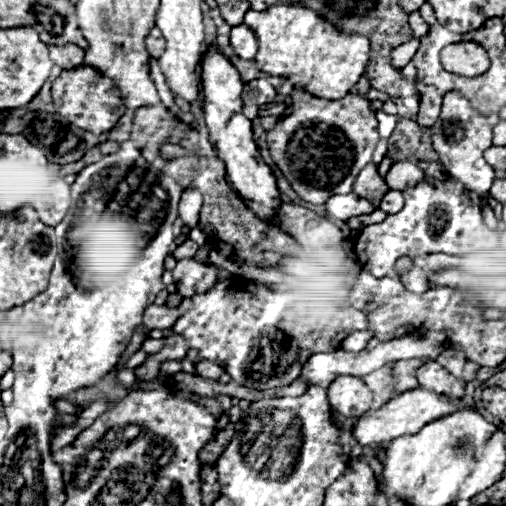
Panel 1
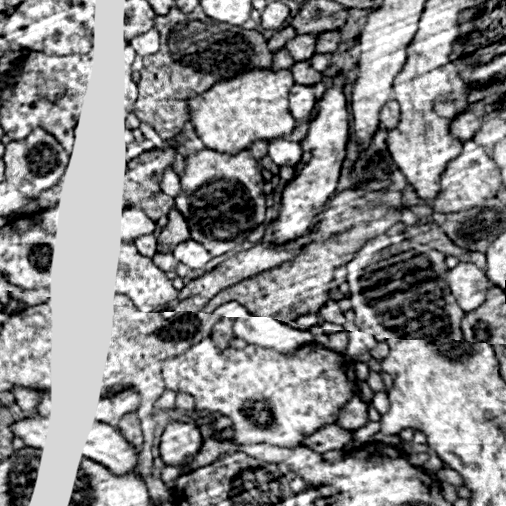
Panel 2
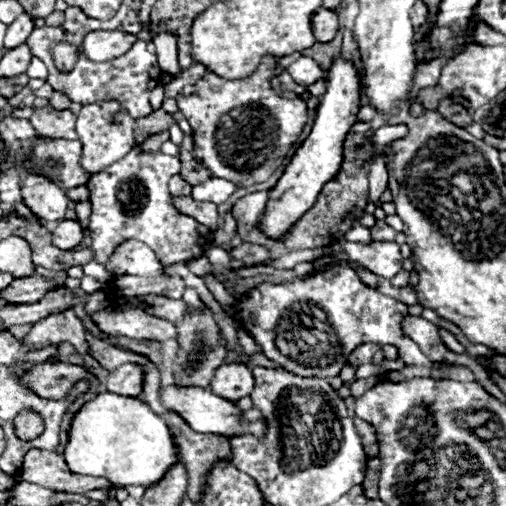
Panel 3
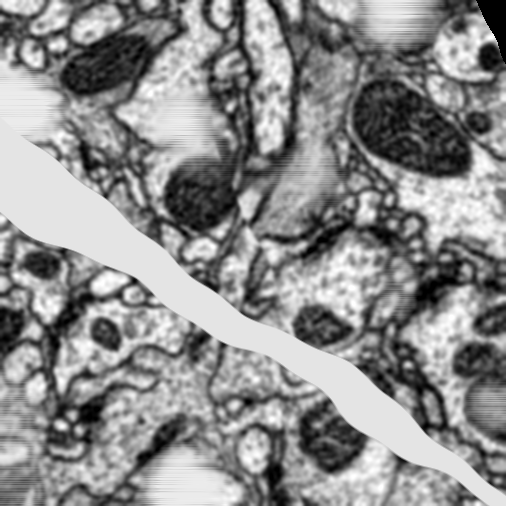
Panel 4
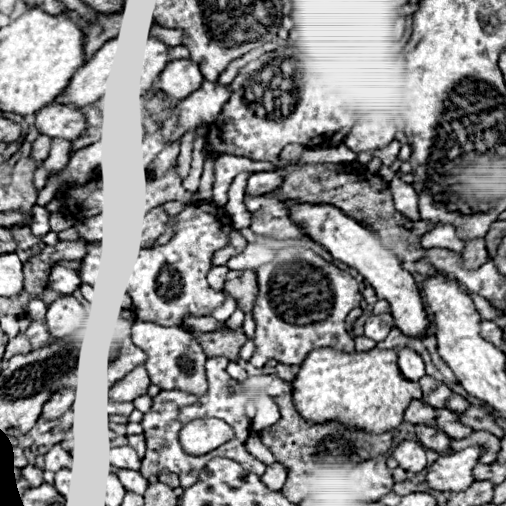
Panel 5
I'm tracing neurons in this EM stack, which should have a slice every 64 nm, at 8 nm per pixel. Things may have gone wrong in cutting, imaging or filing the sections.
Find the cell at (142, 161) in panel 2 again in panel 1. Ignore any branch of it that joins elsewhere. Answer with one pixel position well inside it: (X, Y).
(410, 143)

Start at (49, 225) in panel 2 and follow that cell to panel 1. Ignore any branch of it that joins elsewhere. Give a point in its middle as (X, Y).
(401, 173)

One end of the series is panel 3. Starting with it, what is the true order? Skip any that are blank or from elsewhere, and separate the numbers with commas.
3, 5, 1, 4, 2

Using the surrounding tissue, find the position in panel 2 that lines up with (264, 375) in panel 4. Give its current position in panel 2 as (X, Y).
(222, 388)

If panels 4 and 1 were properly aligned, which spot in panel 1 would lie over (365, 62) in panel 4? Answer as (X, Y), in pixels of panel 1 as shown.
(127, 145)

